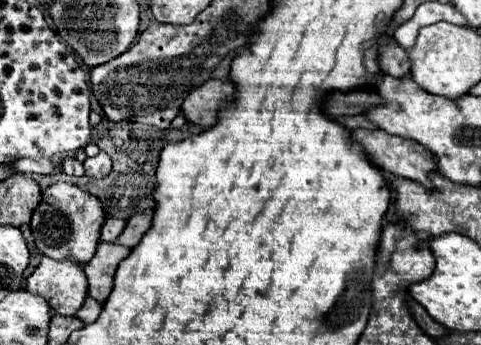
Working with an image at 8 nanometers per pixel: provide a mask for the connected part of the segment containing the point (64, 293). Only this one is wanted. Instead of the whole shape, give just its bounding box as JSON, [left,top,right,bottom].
[27,257,87,315]

